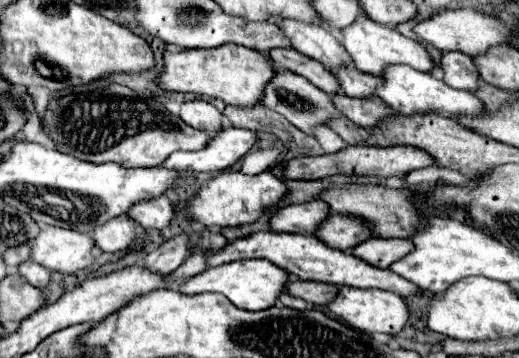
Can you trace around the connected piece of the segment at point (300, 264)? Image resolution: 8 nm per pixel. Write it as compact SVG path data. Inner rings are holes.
M254 232L246 238L236 238L228 242L222 250L208 254L208 266L220 266L226 262L234 260L244 260L244 258L266 258L278 268L286 270L290 276L300 278L300 280L314 280L314 282L328 282L336 286L352 286L352 288L382 288L390 290L398 296L410 296L410 294L420 294L422 290L408 282L406 278L394 274L392 270L380 270L364 260L346 254L342 250L334 250L324 246L316 236L312 234L278 234L278 232Z

